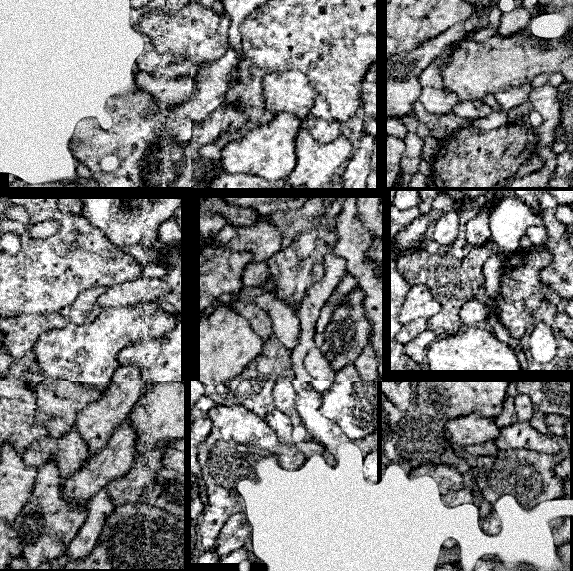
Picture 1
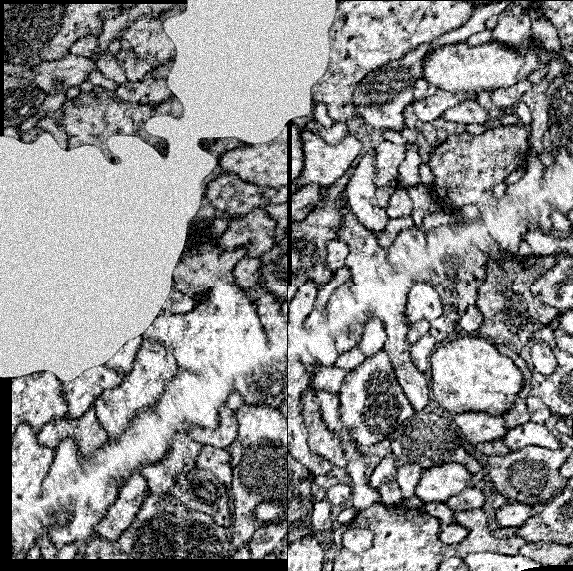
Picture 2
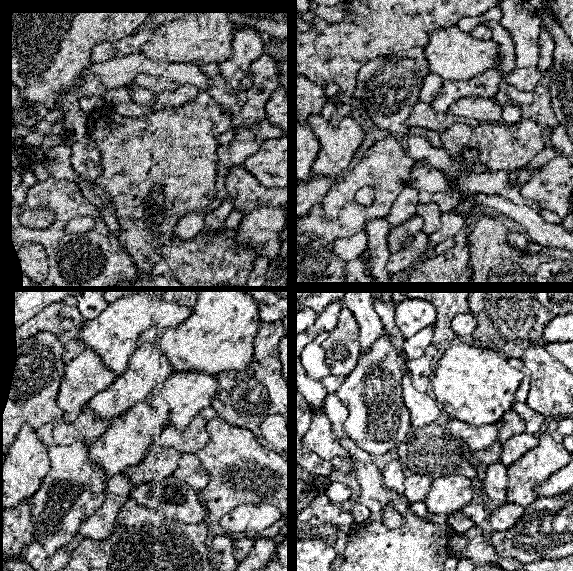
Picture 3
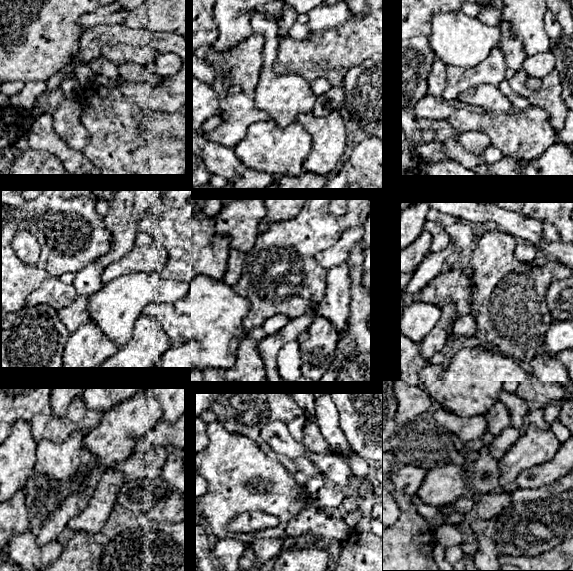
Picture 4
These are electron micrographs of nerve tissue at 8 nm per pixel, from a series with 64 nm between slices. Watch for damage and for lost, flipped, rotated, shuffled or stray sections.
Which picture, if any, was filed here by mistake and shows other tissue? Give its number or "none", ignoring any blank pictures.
none

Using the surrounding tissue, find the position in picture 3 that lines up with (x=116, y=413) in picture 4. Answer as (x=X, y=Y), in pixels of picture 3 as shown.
(x=127, y=411)

